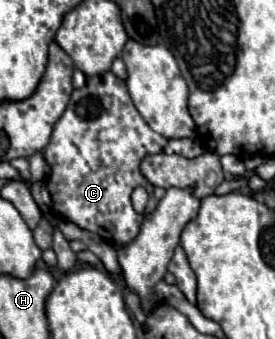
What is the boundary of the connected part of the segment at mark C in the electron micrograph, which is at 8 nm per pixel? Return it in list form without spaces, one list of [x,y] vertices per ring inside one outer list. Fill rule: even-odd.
[[[112,72],[88,76],[86,80],[88,82],[84,88],[78,88],[72,92],[70,104],[62,114],[62,118],[56,122],[50,144],[42,152],[44,160],[50,166],[50,174],[44,178],[44,184],[52,196],[52,214],[58,220],[72,222],[82,230],[98,234],[114,248],[122,248],[138,236],[142,222],[156,210],[156,204],[158,204],[158,200],[154,198],[154,186],[148,184],[148,180],[140,172],[140,162],[148,154],[160,154],[166,148],[168,140],[156,134],[154,130],[150,130],[150,126],[146,126],[146,122],[142,120],[142,116],[132,104],[132,98],[128,94],[124,80],[116,78]],[[136,186],[144,186],[150,194],[148,206],[142,214],[134,212],[130,202],[130,194]]]

